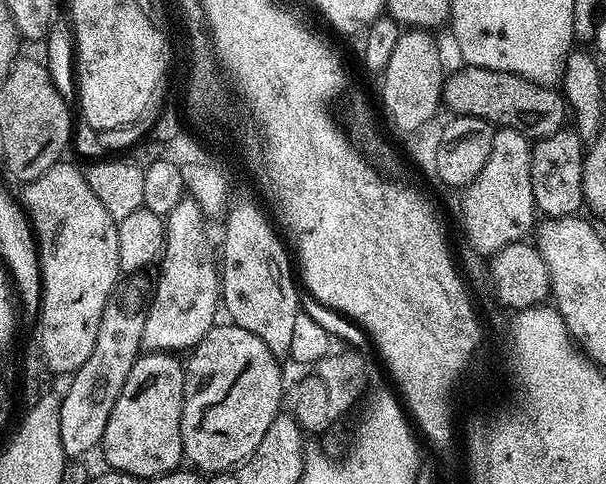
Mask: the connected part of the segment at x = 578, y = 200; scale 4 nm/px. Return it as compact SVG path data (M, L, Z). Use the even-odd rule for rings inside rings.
M562 129L547 139L538 139L533 149L533 187L536 210L551 219L576 216L585 203L583 169L587 154L586 144L573 129Z

